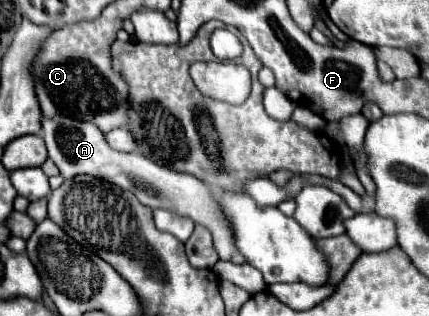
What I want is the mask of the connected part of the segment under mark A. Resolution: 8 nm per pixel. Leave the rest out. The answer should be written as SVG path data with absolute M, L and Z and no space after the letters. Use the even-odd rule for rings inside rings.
M41 116L41 132L43 132L41 138L45 140L49 158L61 170L61 176L65 180L77 174L89 174L89 176L113 182L121 186L123 190L131 190L139 198L141 204L153 210L155 208L169 210L175 216L183 214L185 218L191 218L193 224L207 228L213 236L213 246L219 258L229 258L231 262L245 262L243 254L235 246L235 234L233 234L229 218L223 212L223 206L217 202L209 186L203 184L199 178L157 166L155 162L151 162L149 158L143 158L137 152L111 150L103 138L103 132L91 122L81 122L81 120L67 118L67 116L55 116L55 118Z

